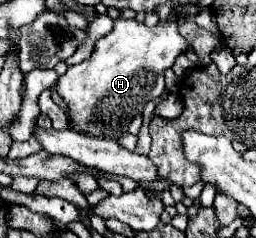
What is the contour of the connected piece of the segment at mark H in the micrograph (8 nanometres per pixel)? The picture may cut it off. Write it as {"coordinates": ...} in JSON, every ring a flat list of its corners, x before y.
{"coordinates":[[117,19,113,31,95,43,93,55,87,61,69,67,67,73,57,81,57,91,67,103,67,113,75,121,75,131,99,139,119,139,121,135,125,135,127,125,133,117,141,115,145,103,165,93,165,71,173,67,175,59,189,49,191,43,179,33,177,19,159,21,155,27,147,27,145,23,139,23,135,19]]}

